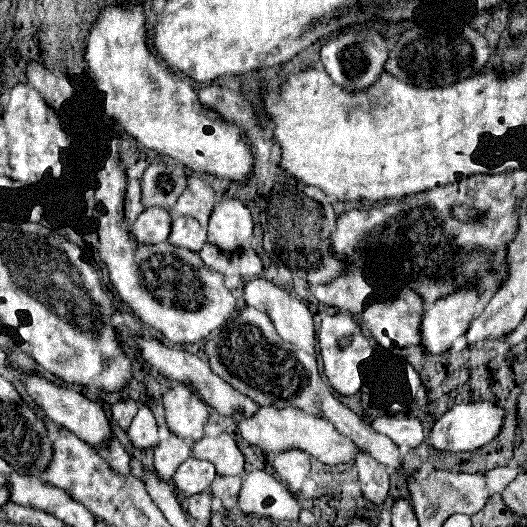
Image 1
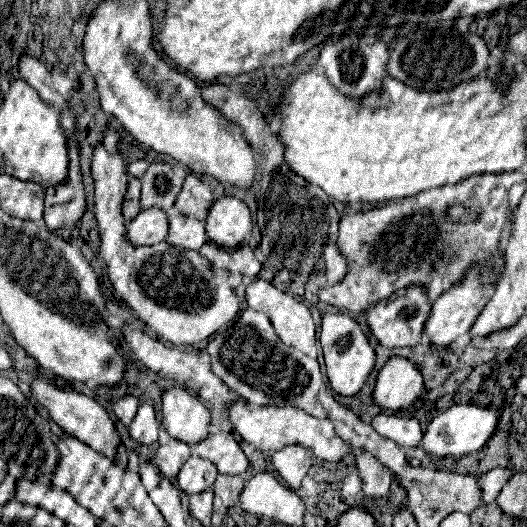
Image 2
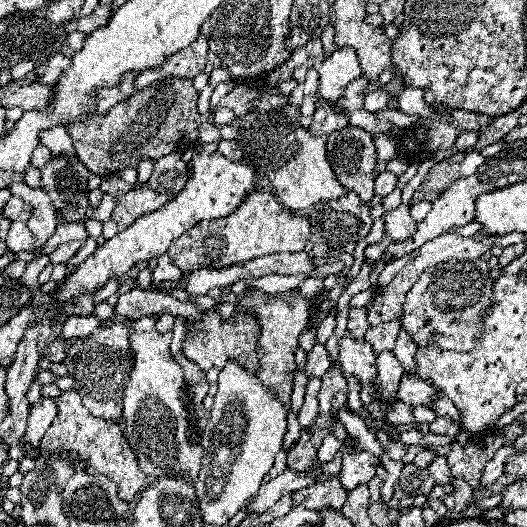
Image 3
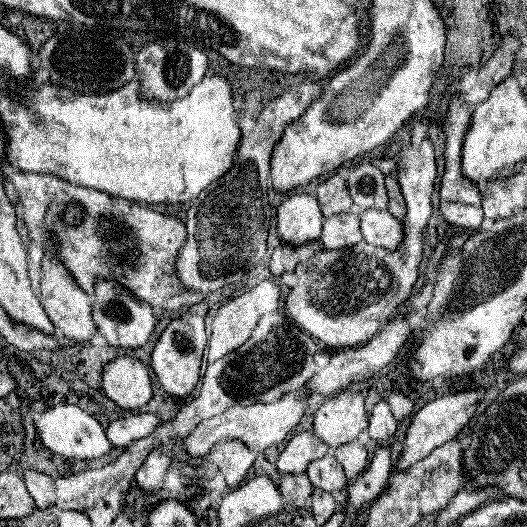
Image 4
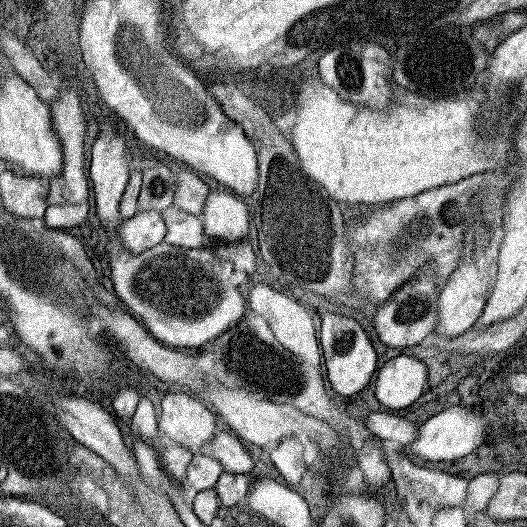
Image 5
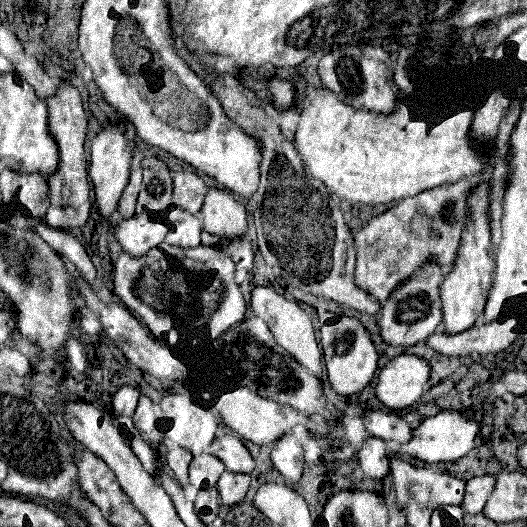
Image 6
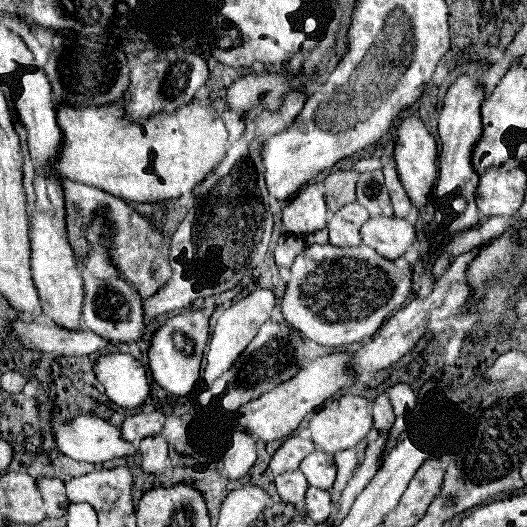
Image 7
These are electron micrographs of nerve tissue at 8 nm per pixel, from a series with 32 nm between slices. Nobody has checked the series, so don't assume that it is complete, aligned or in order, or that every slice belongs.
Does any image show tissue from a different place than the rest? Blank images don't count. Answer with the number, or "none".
3

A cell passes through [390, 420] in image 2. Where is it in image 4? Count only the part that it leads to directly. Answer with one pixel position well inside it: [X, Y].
[121, 433]

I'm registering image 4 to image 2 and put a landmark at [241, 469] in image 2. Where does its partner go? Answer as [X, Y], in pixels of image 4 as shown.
[285, 469]

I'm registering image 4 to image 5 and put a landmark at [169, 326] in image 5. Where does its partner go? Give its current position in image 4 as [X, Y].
[357, 326]

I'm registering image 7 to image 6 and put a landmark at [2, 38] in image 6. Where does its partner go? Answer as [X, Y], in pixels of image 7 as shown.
[524, 38]

